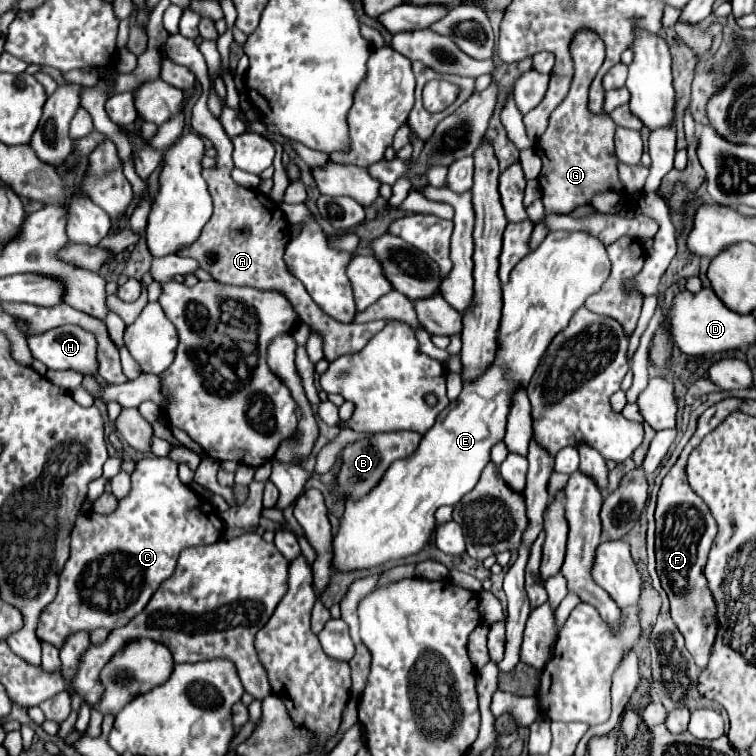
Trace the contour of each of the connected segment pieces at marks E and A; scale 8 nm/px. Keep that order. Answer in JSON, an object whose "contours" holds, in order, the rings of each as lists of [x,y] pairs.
{"contours":[[[[567,231],[549,233],[537,247],[537,251],[515,265],[509,281],[503,285],[503,317],[497,337],[495,361],[479,377],[463,381],[463,391],[457,401],[449,403],[449,407],[439,413],[435,425],[423,435],[421,445],[413,455],[395,461],[383,475],[383,481],[379,481],[379,485],[367,497],[359,501],[347,501],[339,533],[333,537],[335,567],[339,571],[371,569],[393,559],[405,559],[413,553],[419,553],[427,545],[435,529],[435,511],[441,505],[457,505],[463,495],[467,495],[477,485],[481,471],[489,463],[491,447],[505,437],[505,425],[509,409],[513,405],[513,395],[529,385],[551,339],[569,325],[573,313],[583,307],[585,297],[601,289],[603,281],[609,277],[609,269],[611,263],[601,241],[587,233]]],[[[181,33],[169,35],[169,39],[167,39],[167,57],[171,57],[175,63],[181,63],[181,65],[189,67],[195,73],[195,77],[199,79],[203,91],[201,91],[201,97],[197,99],[195,107],[193,107],[191,127],[201,137],[207,137],[213,143],[215,151],[217,151],[215,167],[213,169],[203,169],[203,177],[205,177],[205,181],[209,185],[209,193],[213,197],[213,215],[211,215],[209,223],[205,225],[199,241],[195,245],[191,245],[191,249],[183,249],[183,253],[179,253],[179,255],[197,259],[201,269],[209,271],[213,275],[213,279],[217,279],[219,283],[225,283],[225,285],[251,285],[251,287],[257,287],[257,289],[279,289],[279,291],[283,291],[283,295],[289,297],[291,305],[299,313],[301,321],[323,335],[323,339],[325,339],[323,351],[325,351],[325,359],[329,363],[335,361],[337,357],[345,355],[345,353],[357,353],[359,349],[363,349],[363,345],[375,333],[379,333],[387,325],[387,319],[361,323],[361,325],[357,325],[357,323],[349,323],[349,325],[339,323],[333,317],[329,317],[327,313],[323,313],[317,307],[317,303],[311,301],[311,297],[309,297],[307,289],[303,287],[303,283],[299,283],[291,273],[287,273],[287,267],[285,267],[285,261],[283,261],[283,253],[285,253],[285,247],[289,243],[289,225],[287,225],[287,221],[283,217],[283,211],[267,195],[259,193],[257,189],[245,189],[245,187],[237,185],[231,179],[233,144],[231,139],[227,139],[227,135],[223,133],[223,127],[221,127],[219,119],[207,107],[211,81],[209,81],[205,57],[201,55],[201,51],[195,45],[195,41],[185,39]]]]}

